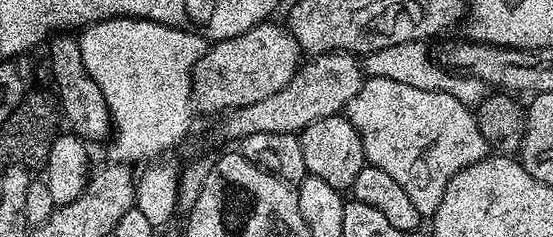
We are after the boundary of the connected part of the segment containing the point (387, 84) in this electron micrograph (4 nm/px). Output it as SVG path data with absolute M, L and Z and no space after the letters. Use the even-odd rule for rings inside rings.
M368 77L348 103L345 116L363 137L364 159L370 165L389 172L389 176L405 188L409 200L417 204L417 212L421 216L434 215L449 180L457 171L489 154L487 141L485 136L481 136L481 128L477 128L472 107L461 104L461 100L444 90L422 90L413 88L413 84L401 84L401 80Z

